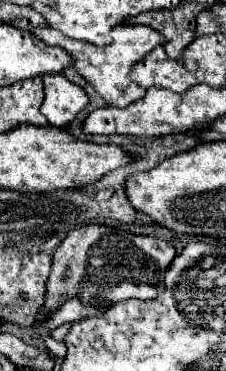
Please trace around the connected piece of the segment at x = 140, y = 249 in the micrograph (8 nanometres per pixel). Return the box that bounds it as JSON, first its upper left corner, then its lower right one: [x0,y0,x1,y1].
[36,225,176,323]

